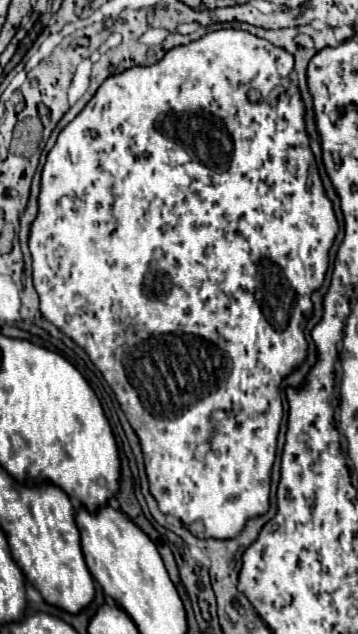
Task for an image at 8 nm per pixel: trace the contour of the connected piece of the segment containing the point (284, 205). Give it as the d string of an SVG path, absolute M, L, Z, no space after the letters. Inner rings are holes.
M218 29L206 33L198 41L174 47L152 67L132 67L106 79L88 105L60 133L54 149L48 153L42 171L38 217L30 231L34 287L40 295L42 315L86 351L90 361L112 387L122 411L140 437L150 493L156 497L160 511L180 519L184 527L200 539L232 539L244 529L250 517L268 511L270 469L276 457L276 437L282 421L282 399L278 387L280 381L306 359L308 343L300 323L304 315L312 313L310 295L324 281L328 249L338 233L332 203L326 197L308 145L304 103L298 89L286 81L286 75L292 69L294 57L266 39L254 37L246 31ZM250 89L262 89L260 101L248 101ZM216 411L228 415L216 419ZM198 449L208 451L200 455Z

